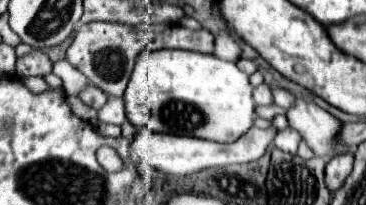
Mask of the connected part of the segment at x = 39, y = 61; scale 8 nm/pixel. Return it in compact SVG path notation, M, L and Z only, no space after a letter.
M31 51L17 59L17 75L19 77L29 77L29 75L45 77L47 73L51 73L51 61L41 51Z

